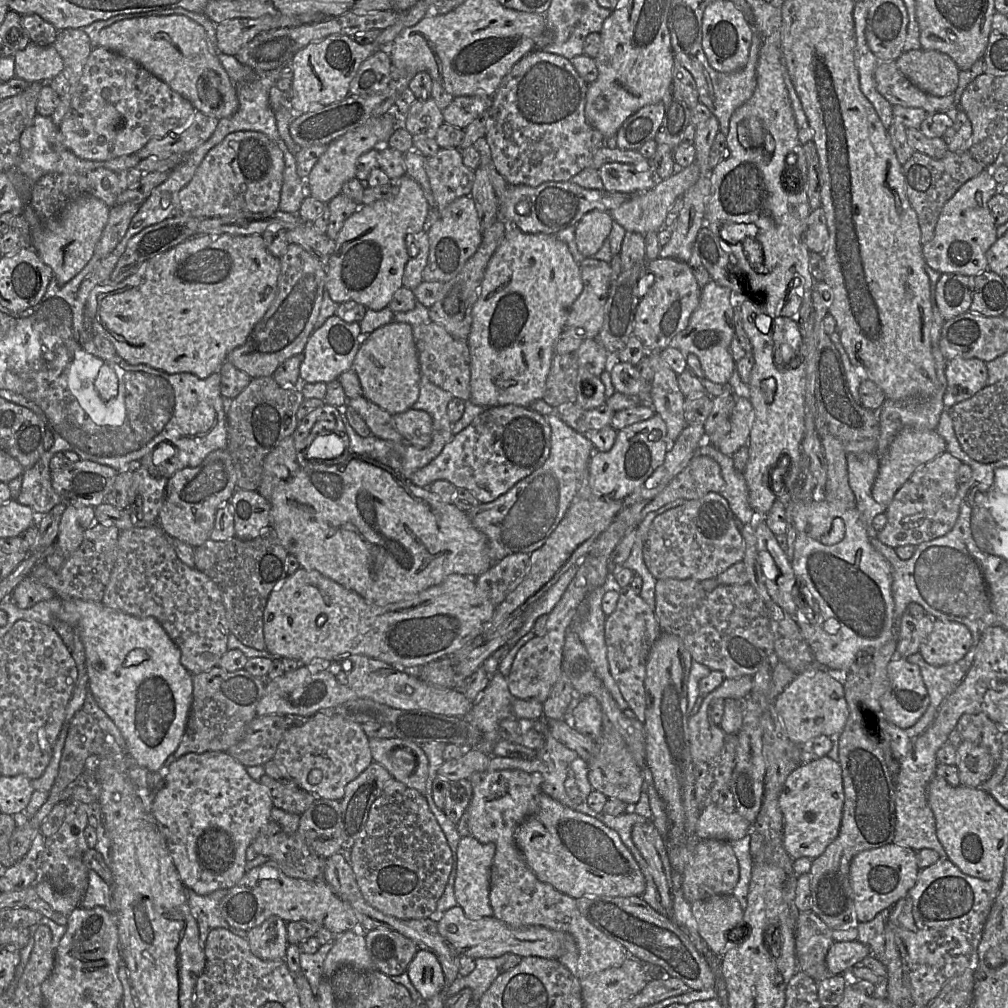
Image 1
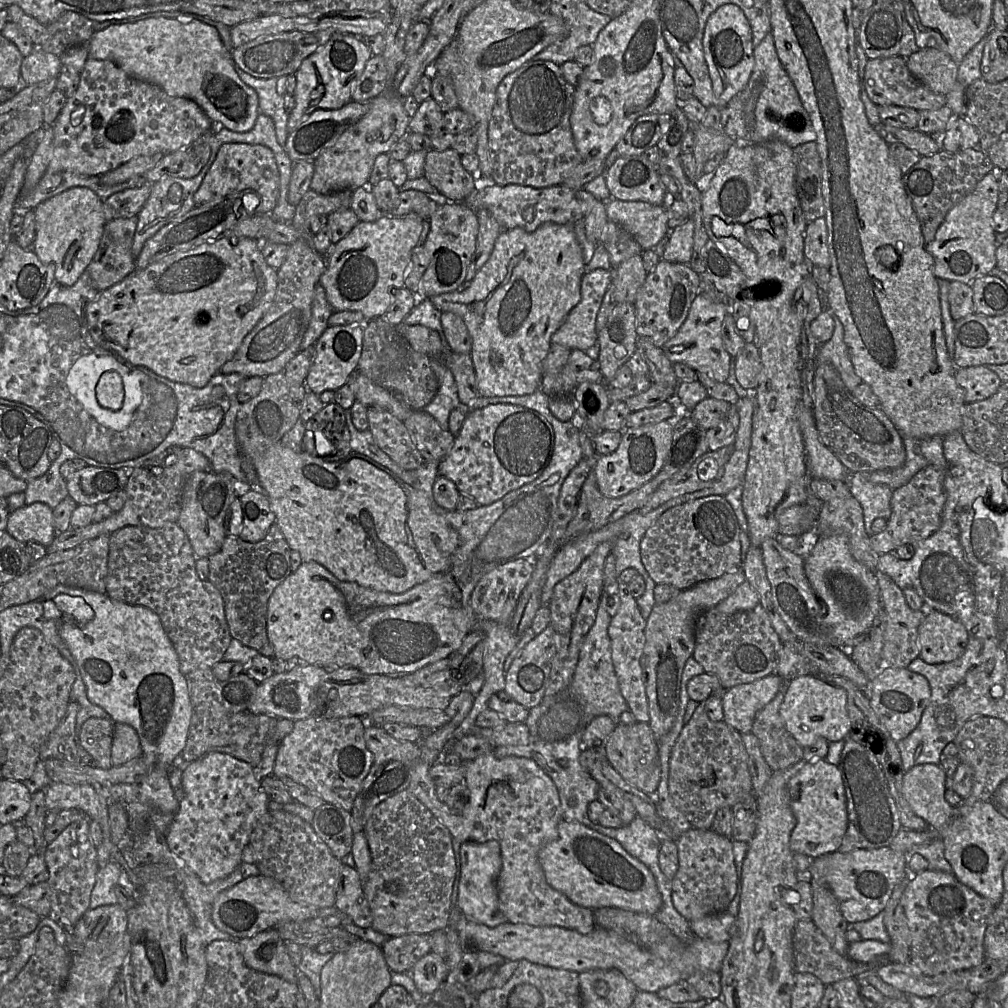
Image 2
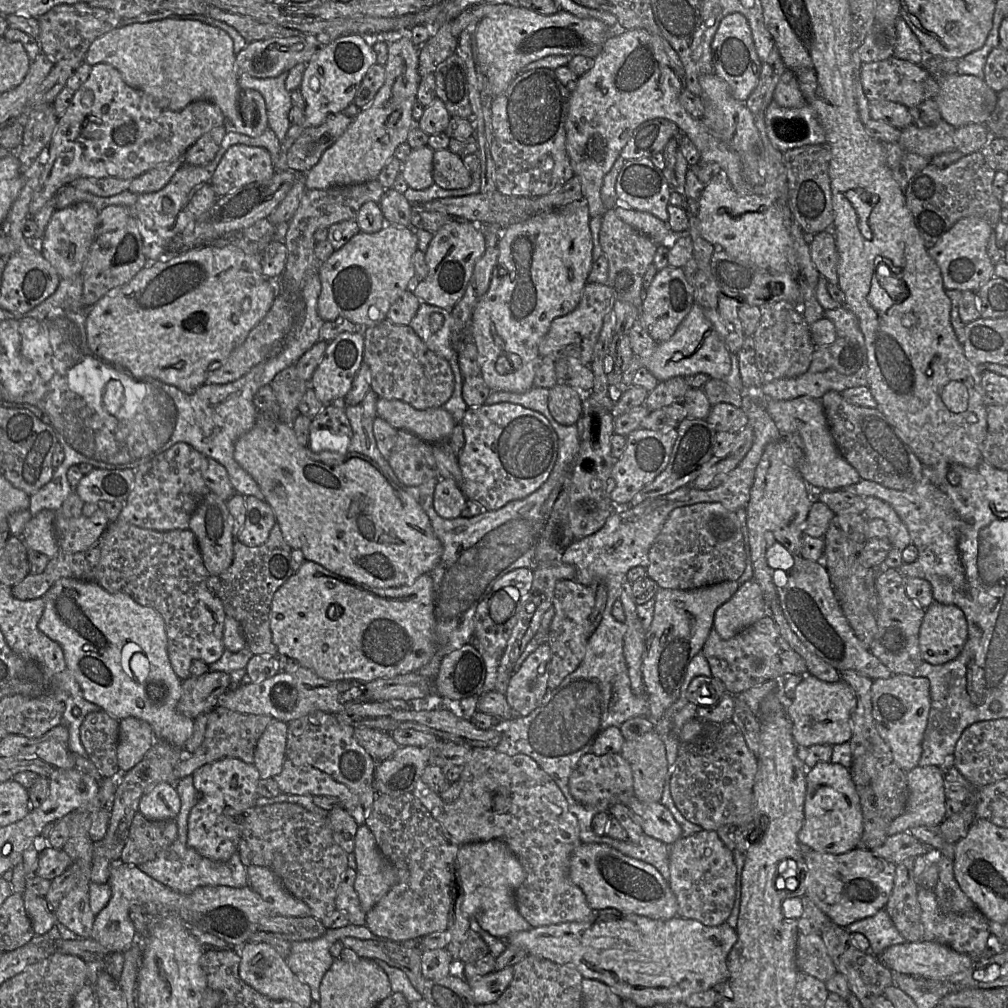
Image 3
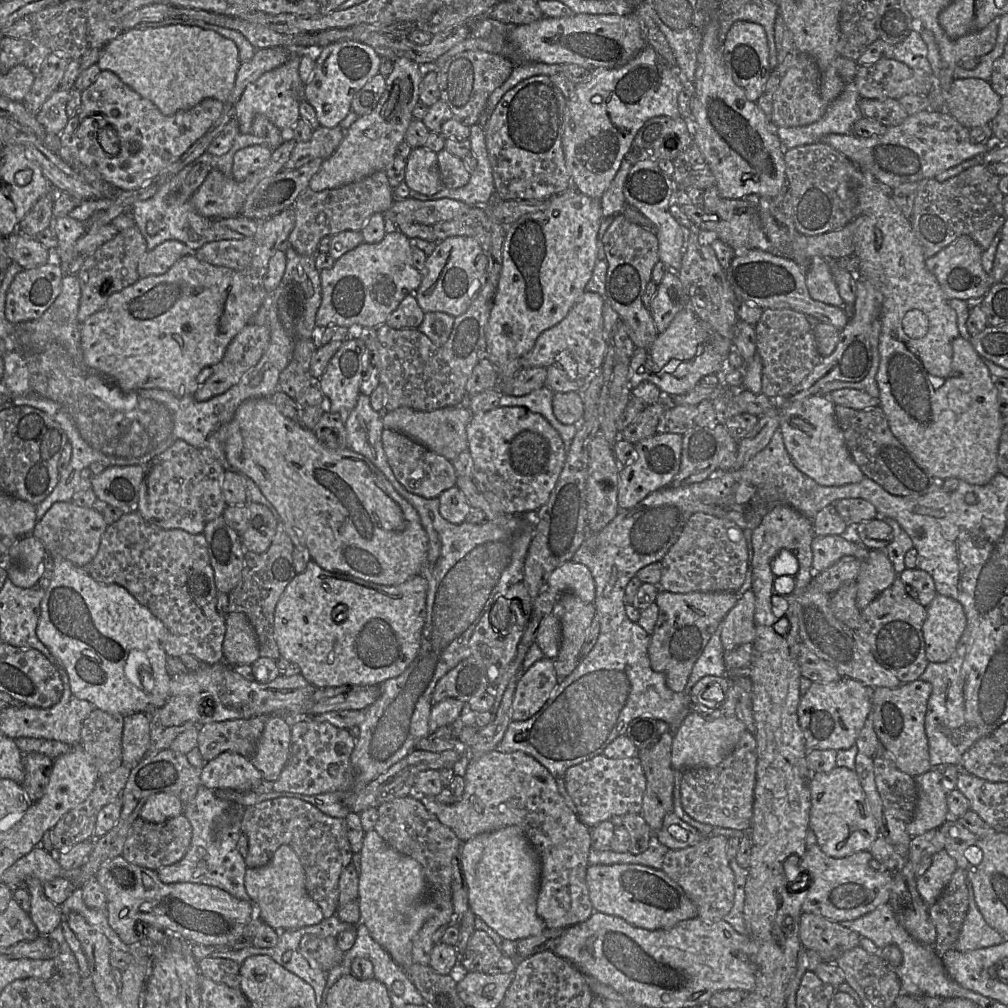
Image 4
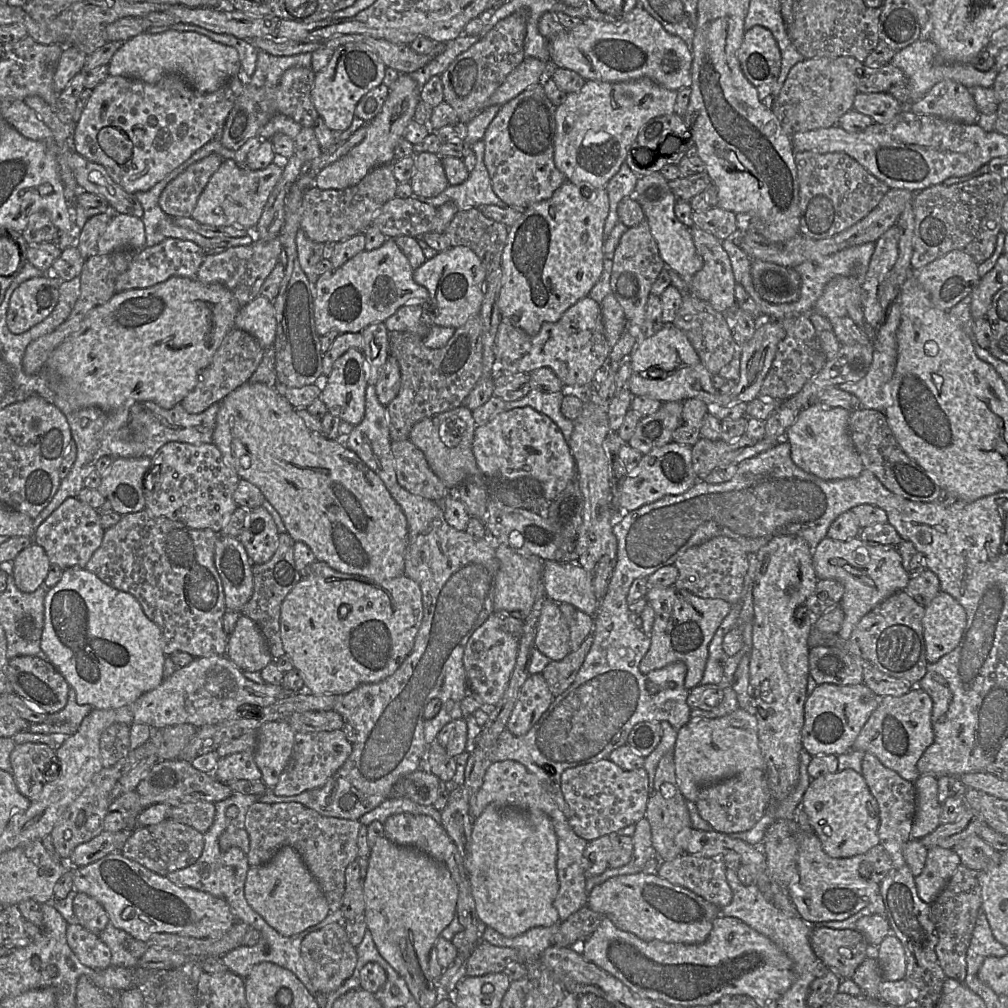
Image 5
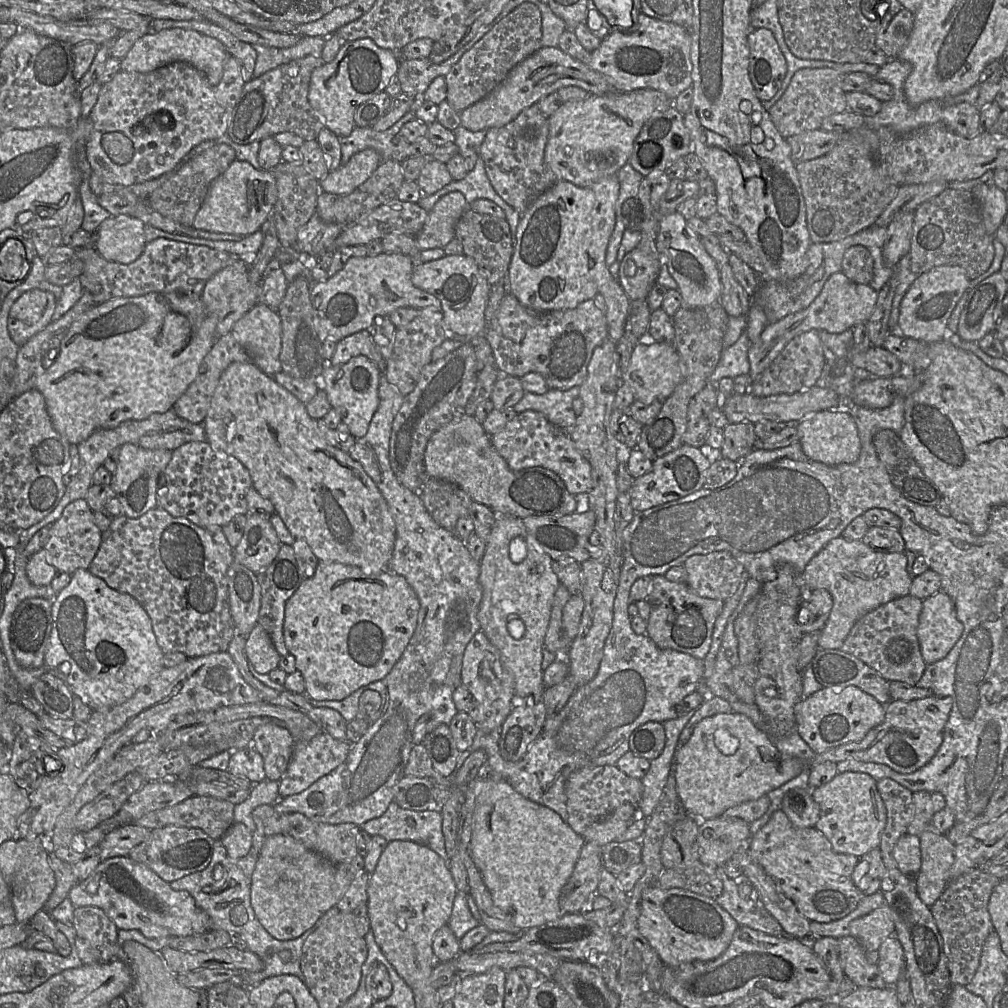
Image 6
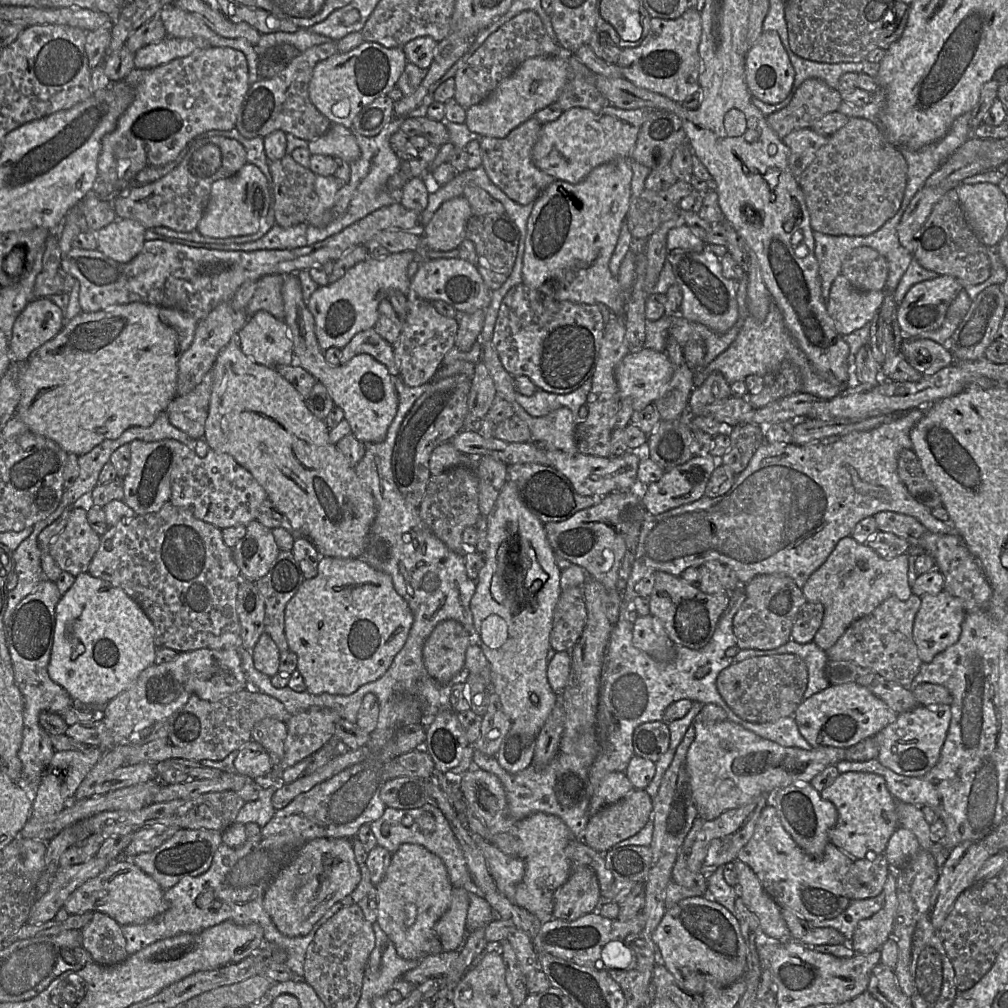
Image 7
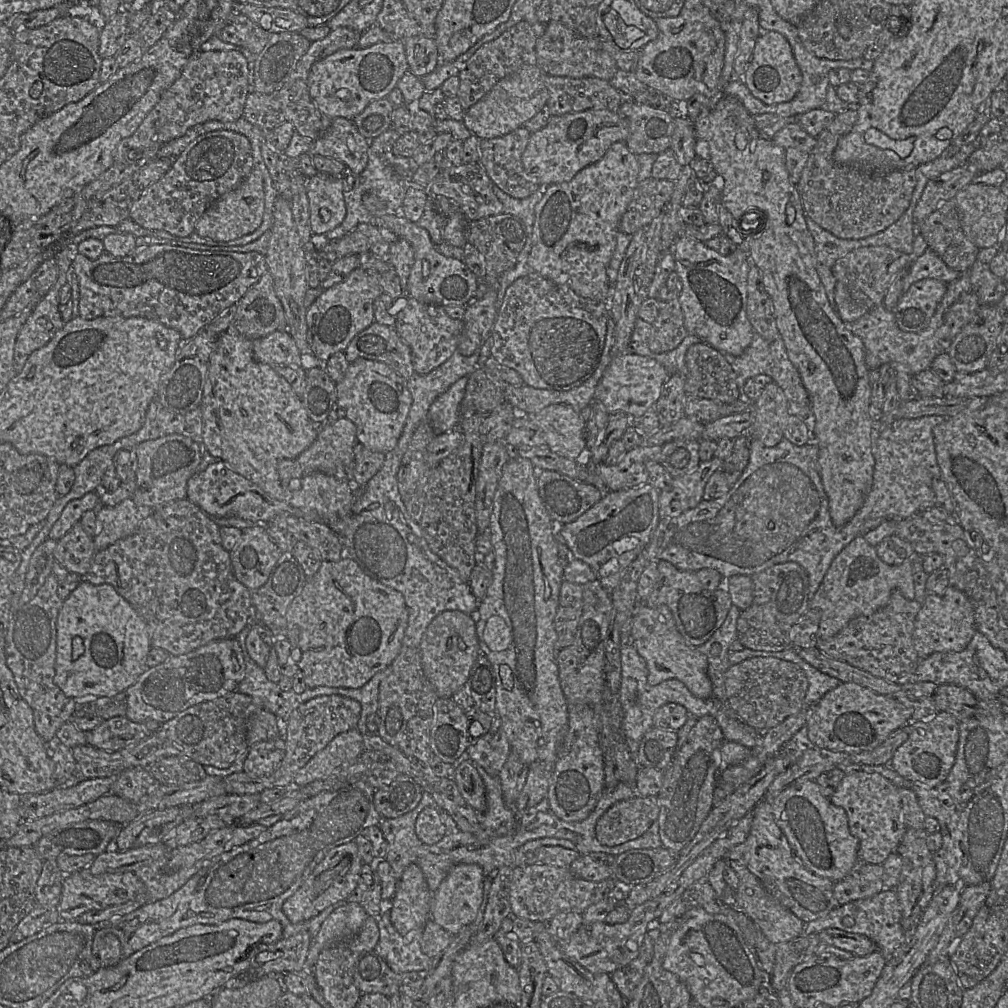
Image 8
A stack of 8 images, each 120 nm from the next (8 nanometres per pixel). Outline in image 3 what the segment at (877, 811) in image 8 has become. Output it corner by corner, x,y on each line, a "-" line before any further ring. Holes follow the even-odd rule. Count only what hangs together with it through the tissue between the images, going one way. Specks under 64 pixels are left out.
819,762
807,769
804,823
798,832
799,842
815,852
843,854
858,847
862,833
862,808
850,768

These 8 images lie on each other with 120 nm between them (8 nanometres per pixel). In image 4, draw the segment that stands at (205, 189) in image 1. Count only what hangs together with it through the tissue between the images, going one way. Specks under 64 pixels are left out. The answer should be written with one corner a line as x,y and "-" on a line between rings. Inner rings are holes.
265,144
252,145
238,150
233,157
231,177
236,181
246,179
268,163
272,150

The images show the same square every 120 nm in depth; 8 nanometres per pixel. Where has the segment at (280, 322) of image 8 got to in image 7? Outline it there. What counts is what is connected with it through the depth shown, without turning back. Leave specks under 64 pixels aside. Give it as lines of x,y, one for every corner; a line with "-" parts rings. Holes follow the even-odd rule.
269,274
257,281
257,288
246,308
247,315
251,317
256,312
264,310
279,320
285,318
282,297
283,275

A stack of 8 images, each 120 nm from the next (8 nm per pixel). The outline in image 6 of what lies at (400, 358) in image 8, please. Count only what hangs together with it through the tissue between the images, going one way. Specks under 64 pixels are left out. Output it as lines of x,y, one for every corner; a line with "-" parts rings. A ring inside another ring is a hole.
368,330
356,332
337,342
335,352
328,361
331,366
343,365
351,358
363,355
374,362
380,372
385,374
386,362
376,348

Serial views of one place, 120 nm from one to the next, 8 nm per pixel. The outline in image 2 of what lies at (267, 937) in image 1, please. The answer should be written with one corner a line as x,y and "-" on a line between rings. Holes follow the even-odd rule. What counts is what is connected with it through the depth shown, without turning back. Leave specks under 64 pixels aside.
274,928
239,939
238,947
249,968
297,983
297,967
291,962
285,941

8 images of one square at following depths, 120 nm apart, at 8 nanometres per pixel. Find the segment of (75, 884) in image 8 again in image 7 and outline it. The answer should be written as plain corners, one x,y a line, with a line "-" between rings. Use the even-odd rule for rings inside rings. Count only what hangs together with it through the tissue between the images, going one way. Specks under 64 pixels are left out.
119,858
110,862
99,875
80,885
66,900
64,906
70,915
102,912
120,925
141,924
164,912
168,904
164,890
130,859

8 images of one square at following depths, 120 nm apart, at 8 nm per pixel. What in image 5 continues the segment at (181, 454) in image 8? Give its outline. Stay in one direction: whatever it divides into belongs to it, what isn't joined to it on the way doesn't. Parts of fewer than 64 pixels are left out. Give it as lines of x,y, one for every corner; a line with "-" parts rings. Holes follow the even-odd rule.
147,456
114,459
108,472
102,475
102,481
97,489
111,503
114,512
123,516
145,508
143,480
150,464
151,458

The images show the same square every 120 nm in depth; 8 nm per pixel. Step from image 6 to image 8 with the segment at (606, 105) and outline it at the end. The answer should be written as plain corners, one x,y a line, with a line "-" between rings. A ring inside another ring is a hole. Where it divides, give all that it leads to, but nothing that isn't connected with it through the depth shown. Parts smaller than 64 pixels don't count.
585,110
551,116
548,124
531,133
522,155
529,178
543,190
549,185
571,181
585,167
598,162
612,144
625,142
629,134
627,121
610,110

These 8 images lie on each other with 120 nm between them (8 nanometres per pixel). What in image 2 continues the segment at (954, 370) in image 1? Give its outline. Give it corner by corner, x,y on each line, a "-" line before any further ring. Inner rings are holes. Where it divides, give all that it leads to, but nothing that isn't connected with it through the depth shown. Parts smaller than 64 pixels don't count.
986,366
957,368
955,379
965,392
966,404
993,396
1003,383
997,374

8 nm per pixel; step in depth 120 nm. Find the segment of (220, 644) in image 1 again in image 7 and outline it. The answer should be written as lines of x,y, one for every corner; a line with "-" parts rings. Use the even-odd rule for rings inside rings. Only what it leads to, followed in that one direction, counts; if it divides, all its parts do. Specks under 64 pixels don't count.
170,501
157,512
123,518
101,536
100,546
88,568
88,573
94,577
109,581
112,585
123,589
143,609
155,627
154,643
156,647
167,647
178,652
193,651
201,648
228,649
238,648
241,644
241,626
237,614
237,592
243,575
233,557
233,548
228,547
223,540
222,531
215,525
197,519
191,511
178,507

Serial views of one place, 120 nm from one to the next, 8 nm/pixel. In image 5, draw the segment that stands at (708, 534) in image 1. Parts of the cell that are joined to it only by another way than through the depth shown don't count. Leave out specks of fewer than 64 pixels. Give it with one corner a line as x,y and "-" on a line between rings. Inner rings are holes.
714,537
701,545
687,549
674,562
678,576
674,587
685,589
701,598
722,599
730,604
740,601
744,577
748,569
747,552
732,538

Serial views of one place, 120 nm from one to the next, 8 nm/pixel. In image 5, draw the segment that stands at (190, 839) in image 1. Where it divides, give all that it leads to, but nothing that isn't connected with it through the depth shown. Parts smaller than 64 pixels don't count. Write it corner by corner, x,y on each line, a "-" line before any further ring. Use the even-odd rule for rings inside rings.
234,753
221,757
213,772
223,783
234,780
261,780
262,773
257,766
254,753

